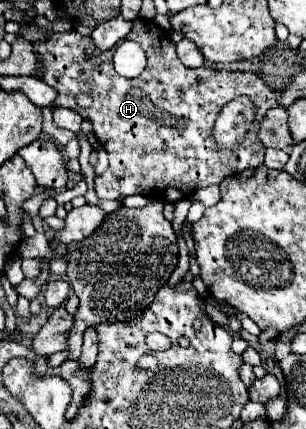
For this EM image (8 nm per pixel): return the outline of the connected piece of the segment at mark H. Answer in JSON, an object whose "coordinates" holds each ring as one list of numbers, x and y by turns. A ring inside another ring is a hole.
{"coordinates":[[155,26,151,36,155,38,153,52,147,52,149,64,141,76,127,80,113,70,113,50,105,54,97,54,89,36,81,36,75,30,69,32,51,32,47,42,35,42,35,52,43,60,43,82,59,90,59,98,55,106,71,108,79,112,83,118,93,122,93,132,105,152,109,154,109,166,101,176,95,176,95,192,101,200,121,200,133,194,143,194,151,200,159,202,177,202,189,198,195,190,205,188,209,184,219,184,227,176,235,176,245,168,257,168,263,164,265,148,257,140,257,134,239,142,239,152,231,152,229,148,215,146,211,138,211,130,215,126,215,118,219,110,235,100,237,96,247,96,255,102,257,118,263,118,269,108,277,106,277,94,255,74,241,70,217,70,209,66,201,66,197,70,185,68,175,54,175,44,169,38,169,32],[77,94,89,94,93,98,93,106,81,110,75,102]]}

